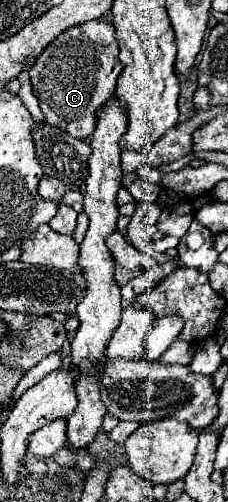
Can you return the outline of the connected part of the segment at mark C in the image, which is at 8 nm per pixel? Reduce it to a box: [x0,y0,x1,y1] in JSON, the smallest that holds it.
[30,19,122,139]

